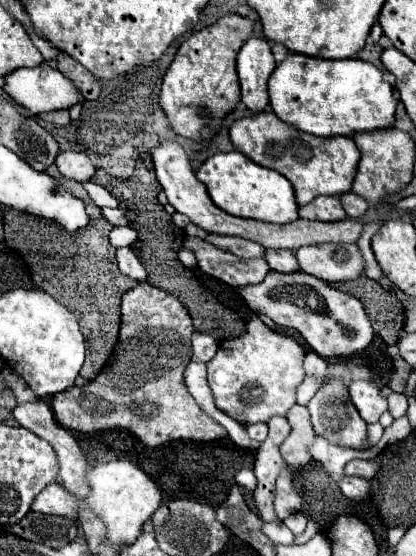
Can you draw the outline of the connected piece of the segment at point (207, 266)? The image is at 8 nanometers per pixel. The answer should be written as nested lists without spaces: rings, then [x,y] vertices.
[[[186,238],[184,248],[194,252],[202,272],[206,272],[208,276],[214,276],[234,288],[262,282],[270,270],[268,264],[264,262],[264,258],[252,258],[252,260],[236,258],[234,254],[230,254],[226,250],[214,248],[212,244],[208,244],[202,238]]]

